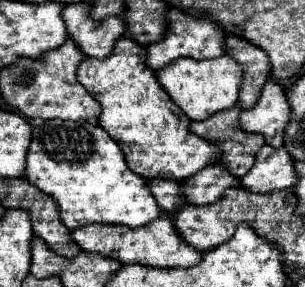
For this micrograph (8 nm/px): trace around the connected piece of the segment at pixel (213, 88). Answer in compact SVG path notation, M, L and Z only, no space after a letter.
M221 55L217 59L205 59L205 61L193 61L191 57L183 57L173 61L169 67L157 71L157 79L171 95L175 105L179 105L181 111L191 121L203 121L209 115L237 103L243 73L241 73L241 65L233 61L233 57L229 55Z

